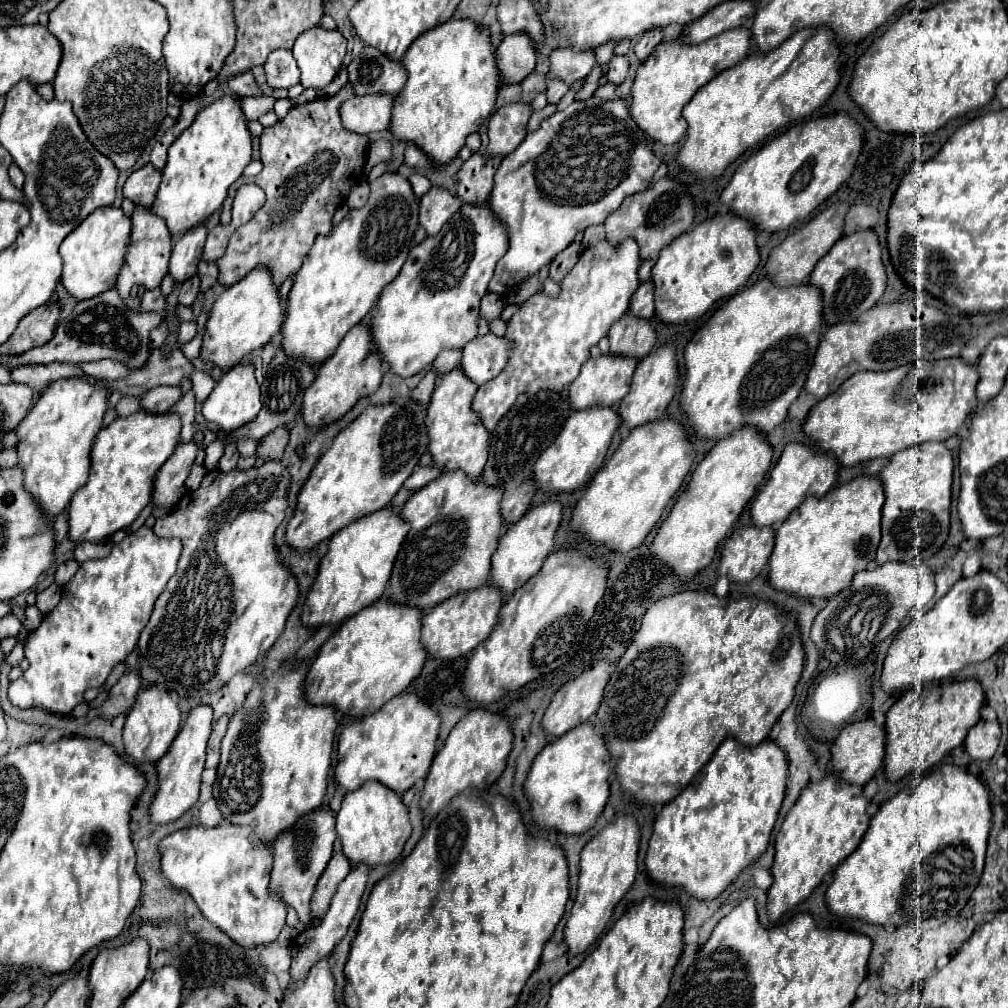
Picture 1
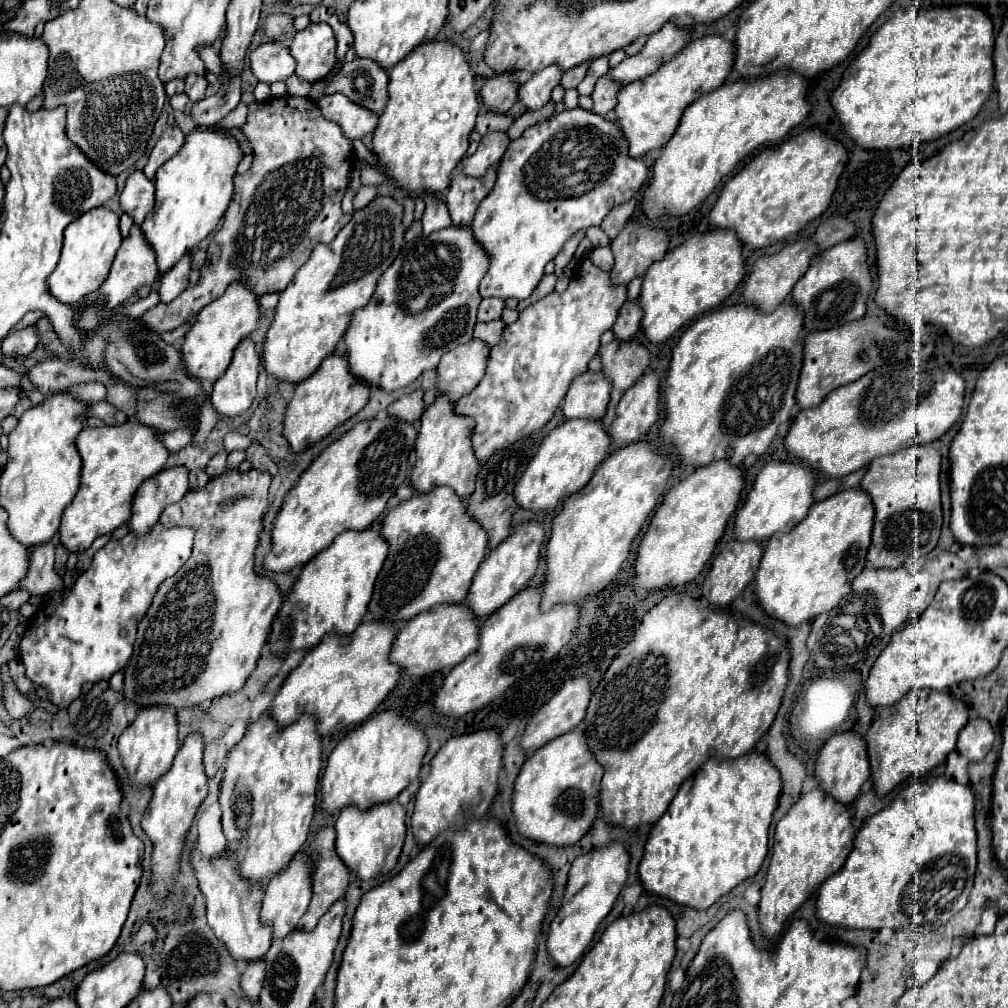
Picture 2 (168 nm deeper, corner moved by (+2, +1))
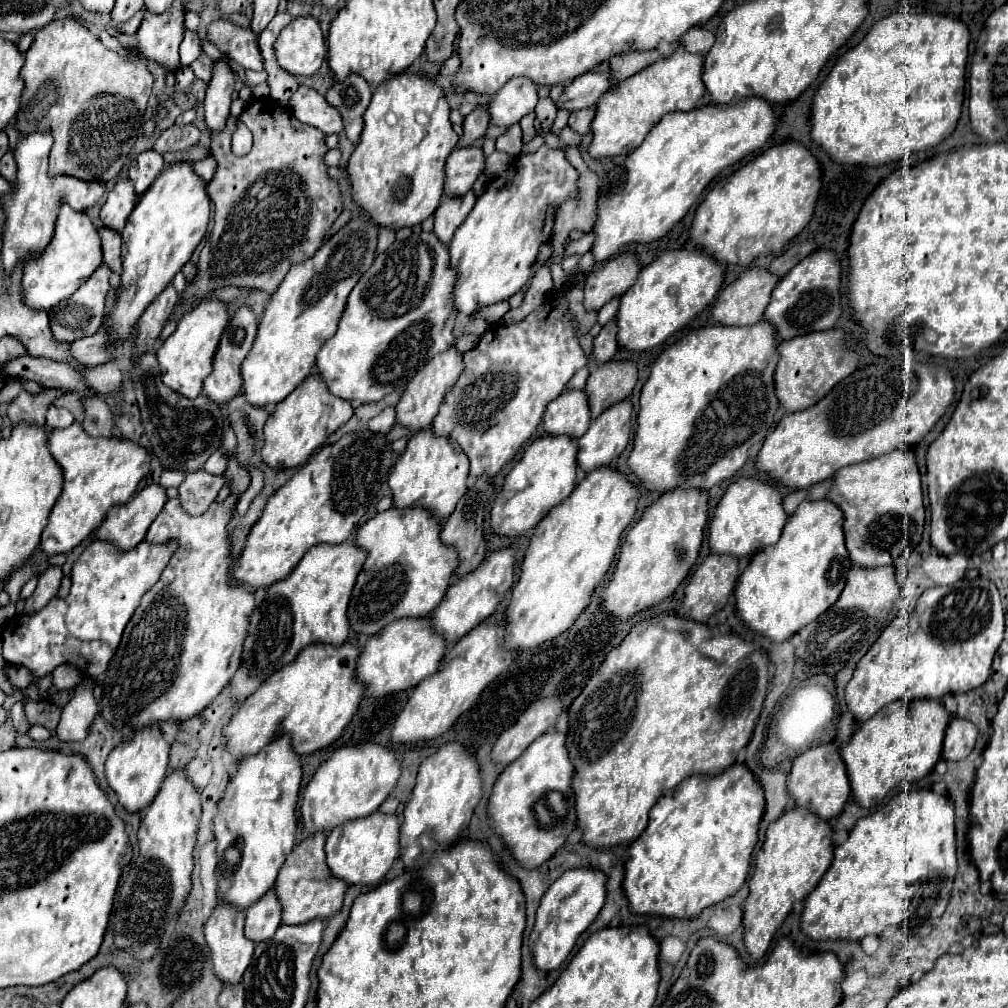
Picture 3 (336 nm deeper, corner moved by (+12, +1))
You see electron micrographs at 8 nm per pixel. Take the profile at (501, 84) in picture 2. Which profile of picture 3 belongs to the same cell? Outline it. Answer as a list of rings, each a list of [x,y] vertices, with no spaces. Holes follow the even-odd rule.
[[[478,107],[464,119],[464,135],[460,137],[456,147],[470,147],[476,139],[486,135],[486,129],[488,129],[488,111],[484,107]]]

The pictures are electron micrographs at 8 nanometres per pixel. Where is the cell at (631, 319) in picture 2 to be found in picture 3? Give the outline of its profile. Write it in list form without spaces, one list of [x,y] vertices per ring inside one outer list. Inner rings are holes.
[[[610,321],[602,327],[602,331],[594,337],[594,343],[592,343],[592,359],[596,363],[606,363],[614,357],[616,349],[618,349],[618,343],[616,343],[616,323]]]

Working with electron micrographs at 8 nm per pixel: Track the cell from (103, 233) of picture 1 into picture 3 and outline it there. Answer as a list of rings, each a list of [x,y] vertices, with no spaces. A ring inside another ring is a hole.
[[[62,205],[56,215],[56,227],[52,241],[40,255],[28,257],[24,261],[22,275],[22,299],[30,309],[50,309],[62,299],[70,297],[102,263],[100,235],[94,229],[86,213],[74,211],[68,205]]]

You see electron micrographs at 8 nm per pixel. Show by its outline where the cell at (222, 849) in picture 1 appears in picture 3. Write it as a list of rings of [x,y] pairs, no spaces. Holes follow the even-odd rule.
[[[226,903],[218,905],[212,911],[212,915],[204,927],[204,935],[206,935],[206,943],[210,947],[210,953],[212,953],[216,977],[228,985],[240,983],[242,975],[244,975],[244,971],[252,959],[252,953],[254,953],[254,943],[244,937],[244,913],[238,911],[236,907],[226,905]]]

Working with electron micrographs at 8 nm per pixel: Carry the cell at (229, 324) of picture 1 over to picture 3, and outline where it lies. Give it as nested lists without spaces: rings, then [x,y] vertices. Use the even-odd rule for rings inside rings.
[[[202,301],[198,303],[192,311],[182,315],[178,321],[176,331],[162,343],[162,347],[156,351],[160,371],[162,371],[162,381],[166,387],[172,391],[182,393],[188,399],[194,399],[202,391],[202,381],[210,375],[212,371],[212,359],[214,351],[218,347],[218,341],[222,337],[222,331],[228,325],[228,313],[222,301]]]

